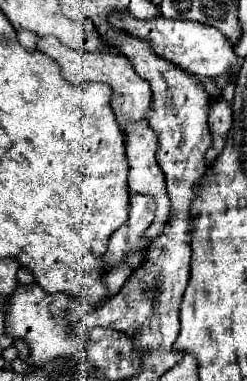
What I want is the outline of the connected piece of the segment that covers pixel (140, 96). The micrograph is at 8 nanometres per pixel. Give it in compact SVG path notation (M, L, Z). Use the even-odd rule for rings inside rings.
M39 37L37 41L37 49L45 55L49 55L59 67L63 77L73 83L89 83L89 81L103 81L109 83L111 87L111 107L113 113L117 117L117 123L121 125L121 129L125 129L125 123L129 121L139 121L145 119L145 113L149 109L151 103L151 87L147 81L143 81L135 69L129 65L127 57L123 57L121 53L109 53L109 49L101 51L101 53L89 53L89 51L73 51L65 45L61 45L61 41L57 37Z

